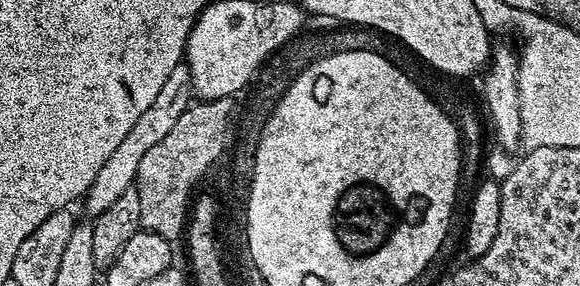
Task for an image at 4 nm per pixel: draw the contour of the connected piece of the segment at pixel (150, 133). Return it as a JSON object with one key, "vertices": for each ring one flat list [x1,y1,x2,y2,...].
{"vertices":[[180,63,176,66,176,70,172,70,172,74,168,74,168,82,160,86,160,94,156,94,156,102,152,102,152,106,148,106,148,110,144,110,140,118,136,118,136,126,128,130,124,142,116,146,108,162,104,162,100,174,96,174,96,182,92,182,84,197,87,217,93,218,104,214,104,210,108,210,108,206,112,206,112,202,116,202,120,194,131,191,135,187,144,154,148,154,148,150,152,150,152,146,156,146,156,142,160,142,160,138,164,138,164,134,168,134,168,130,176,126,176,120,184,114,191,103,190,72,186,69,185,63]]}

